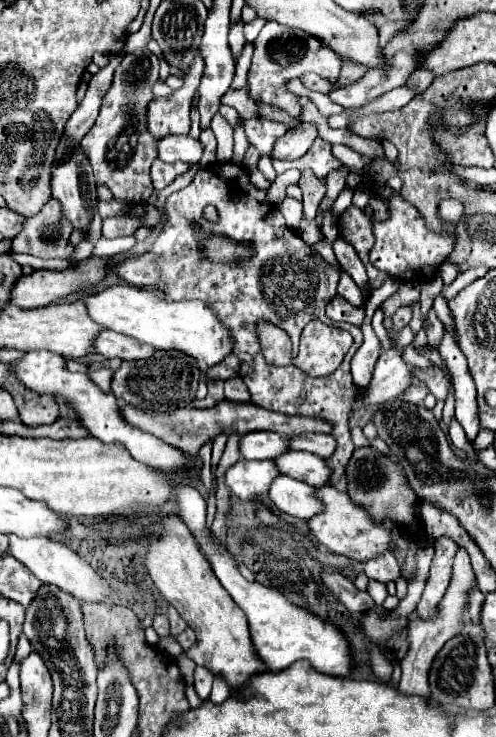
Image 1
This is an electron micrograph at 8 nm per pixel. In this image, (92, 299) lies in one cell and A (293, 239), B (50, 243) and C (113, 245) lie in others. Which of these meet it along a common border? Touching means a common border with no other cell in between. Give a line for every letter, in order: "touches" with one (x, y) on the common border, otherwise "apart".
A: touches (212, 313)
B: apart
C: apart

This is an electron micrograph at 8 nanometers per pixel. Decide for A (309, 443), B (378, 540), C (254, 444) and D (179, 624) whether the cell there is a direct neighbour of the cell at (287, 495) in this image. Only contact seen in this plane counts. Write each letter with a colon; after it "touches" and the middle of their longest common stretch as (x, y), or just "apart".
A: apart
B: touches (319, 502)
C: apart
D: apart

